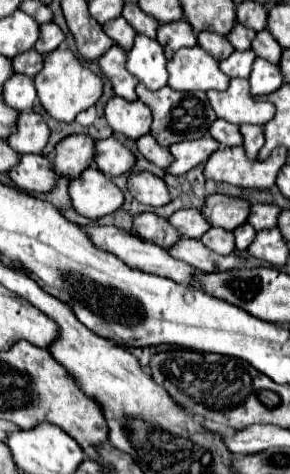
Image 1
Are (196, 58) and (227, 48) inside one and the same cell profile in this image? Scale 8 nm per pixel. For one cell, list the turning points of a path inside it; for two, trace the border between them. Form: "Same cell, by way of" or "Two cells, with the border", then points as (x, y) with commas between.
Two cells, with the border (198, 44), (200, 45), (200, 48), (203, 48), (205, 51), (208, 51), (210, 53), (210, 56), (215, 57), (215, 59), (219, 60), (220, 62)

